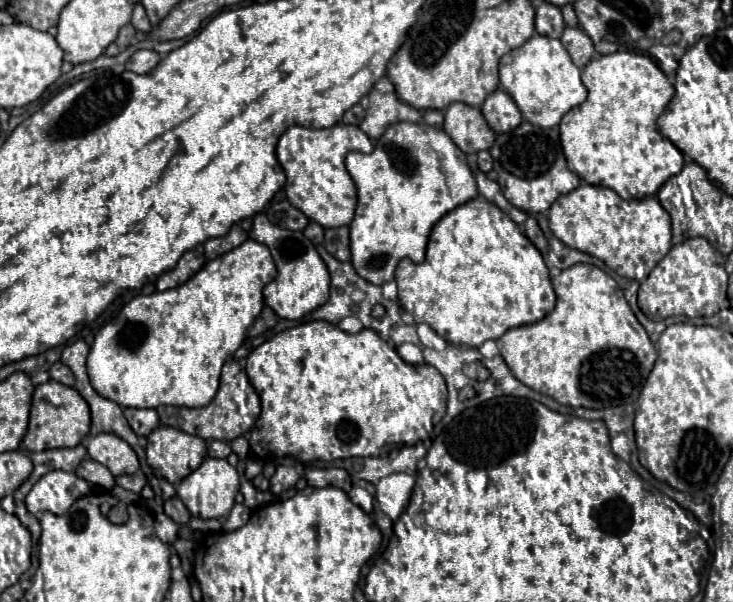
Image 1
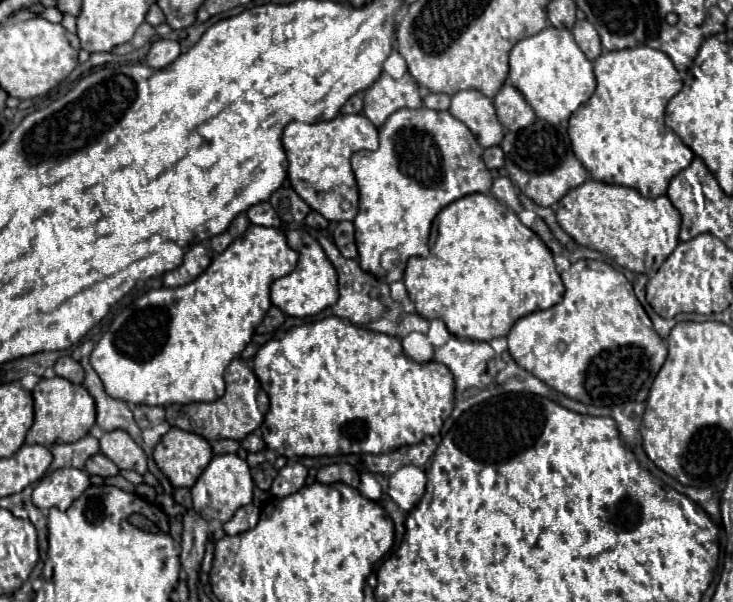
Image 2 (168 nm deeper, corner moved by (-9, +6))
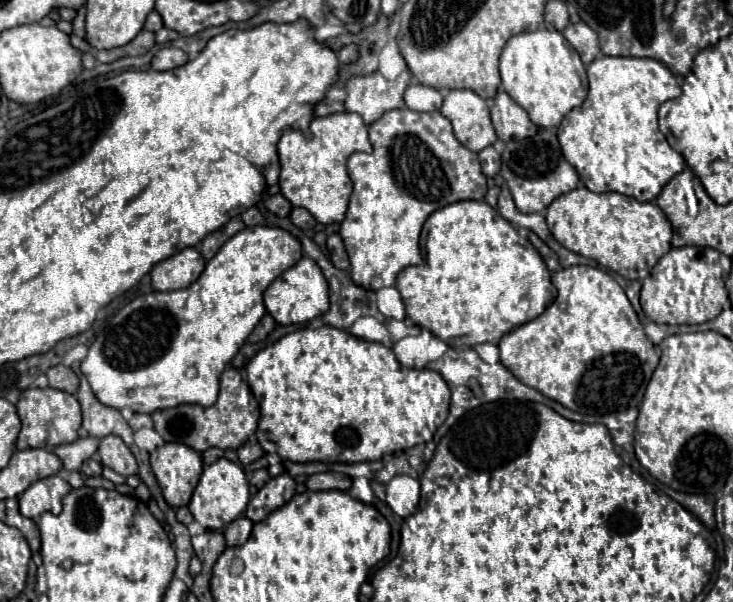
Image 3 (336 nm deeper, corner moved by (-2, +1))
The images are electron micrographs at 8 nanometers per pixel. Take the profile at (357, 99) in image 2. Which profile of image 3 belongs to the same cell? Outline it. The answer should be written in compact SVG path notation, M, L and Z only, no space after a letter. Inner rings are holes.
M332 87L326 94L323 101L319 101L315 105L315 115L317 117L325 117L325 115L331 115L331 113L341 113L345 111L343 101L346 97L346 91L342 87Z

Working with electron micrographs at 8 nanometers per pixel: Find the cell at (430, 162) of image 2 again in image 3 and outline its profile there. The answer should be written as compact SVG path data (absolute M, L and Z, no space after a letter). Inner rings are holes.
M387 111L387 115L381 115L375 123L369 125L369 139L373 145L373 153L355 153L349 157L347 163L347 171L353 181L353 195L349 199L349 209L341 223L339 235L349 255L353 283L369 291L379 291L383 287L395 285L397 273L401 269L423 263L419 251L419 233L425 219L433 211L449 203L457 203L463 199L481 201L487 193L487 179L477 161L477 153L469 151L455 139L451 123L439 111Z

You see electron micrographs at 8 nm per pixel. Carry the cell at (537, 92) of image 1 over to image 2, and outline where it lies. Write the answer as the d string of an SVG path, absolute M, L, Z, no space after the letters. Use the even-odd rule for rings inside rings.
M548 26L530 38L522 38L512 48L508 78L510 84L524 94L536 116L550 124L560 124L562 120L568 120L570 114L596 90L592 62L576 46L570 30L558 30L554 26Z

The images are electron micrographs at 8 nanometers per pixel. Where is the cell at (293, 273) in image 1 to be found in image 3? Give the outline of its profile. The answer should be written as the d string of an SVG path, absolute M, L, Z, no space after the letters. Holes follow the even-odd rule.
M303 257L297 265L283 271L263 293L267 313L281 325L297 325L307 323L329 309L329 285L323 273L319 271L317 263L309 257Z

